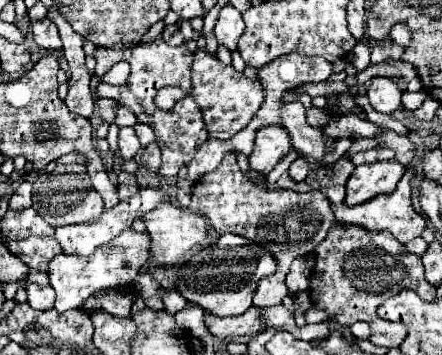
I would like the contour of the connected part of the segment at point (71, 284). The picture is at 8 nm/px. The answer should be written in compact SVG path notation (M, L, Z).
M126 230L112 238L106 246L100 246L90 256L66 256L58 254L54 260L50 260L48 266L48 280L50 286L56 292L54 308L58 312L66 312L70 308L80 308L84 300L88 300L92 294L108 288L116 288L122 282L134 282L138 276L140 266L150 258L150 236L144 232Z

